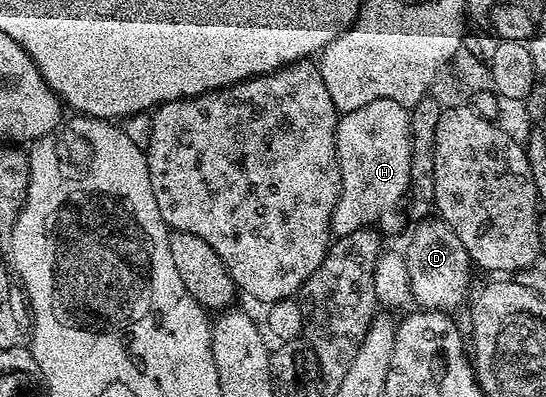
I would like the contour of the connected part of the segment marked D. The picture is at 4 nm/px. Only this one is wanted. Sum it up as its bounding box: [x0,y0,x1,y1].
[403,217,470,313]

